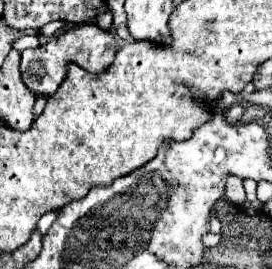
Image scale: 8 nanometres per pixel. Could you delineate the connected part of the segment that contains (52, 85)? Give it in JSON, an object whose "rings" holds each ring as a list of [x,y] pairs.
{"rings":[[[93,23],[79,25],[37,49],[21,51],[21,79],[33,91],[35,97],[51,97],[63,83],[69,63],[75,63],[89,73],[103,73],[115,59],[115,45],[117,39],[113,33],[101,31]]]}

